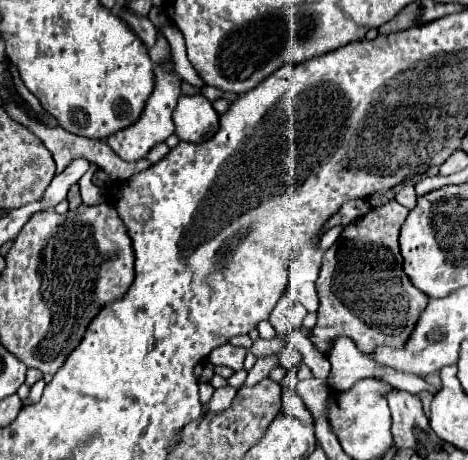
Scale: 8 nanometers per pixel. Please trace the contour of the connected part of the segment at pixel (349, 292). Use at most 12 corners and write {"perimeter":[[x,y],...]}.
{"perimeter":[[391,200],[325,252],[317,314],[363,354],[403,348],[429,296],[403,276]]}

